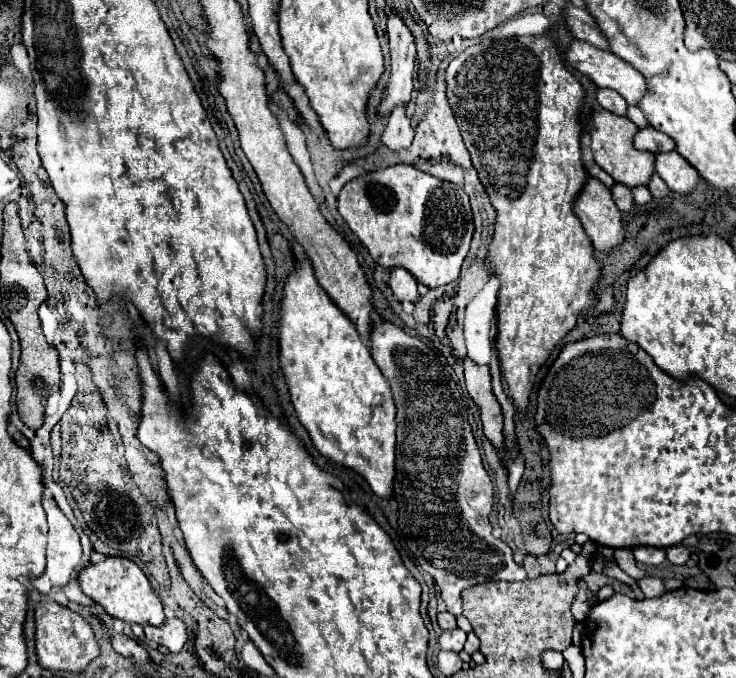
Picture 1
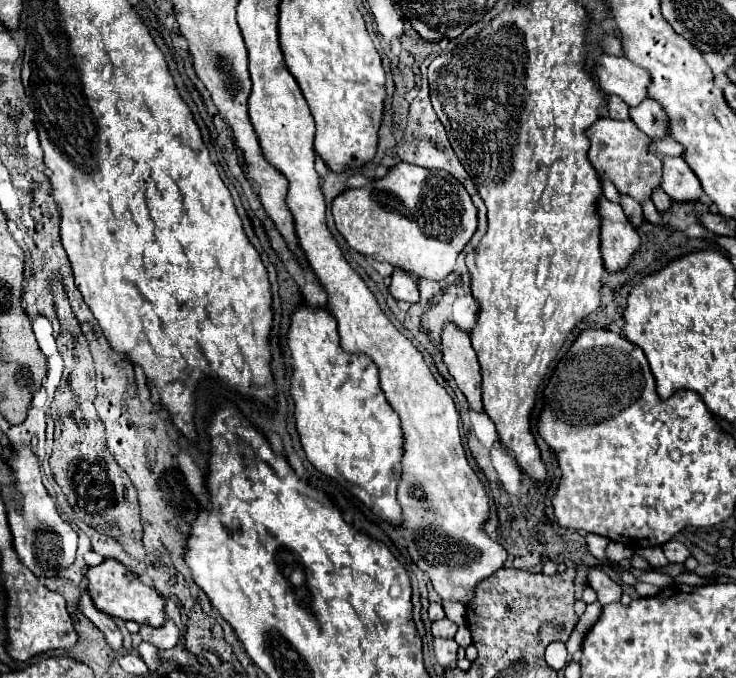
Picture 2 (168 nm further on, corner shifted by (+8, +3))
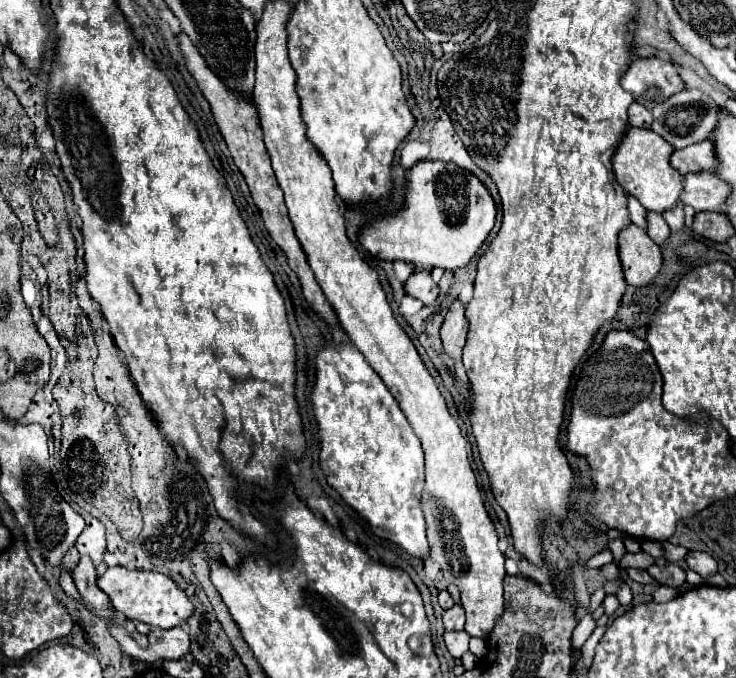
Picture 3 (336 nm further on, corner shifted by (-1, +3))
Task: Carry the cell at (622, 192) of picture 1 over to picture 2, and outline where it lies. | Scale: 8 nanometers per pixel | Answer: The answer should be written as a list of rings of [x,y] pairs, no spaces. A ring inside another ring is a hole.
[[[621,195],[621,207],[625,209],[625,215],[629,217],[629,221],[635,225],[635,227],[641,227],[641,223],[643,223],[643,209],[641,209],[641,205],[637,203],[637,201],[633,201],[631,197],[625,197],[625,195]]]

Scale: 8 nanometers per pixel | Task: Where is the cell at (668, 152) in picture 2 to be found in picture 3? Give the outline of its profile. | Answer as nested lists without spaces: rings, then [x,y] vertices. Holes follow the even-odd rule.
[[[700,141],[694,145],[688,145],[686,149],[678,149],[670,155],[670,165],[676,167],[682,175],[692,171],[710,171],[716,173],[716,157],[714,157],[714,145],[712,141]]]

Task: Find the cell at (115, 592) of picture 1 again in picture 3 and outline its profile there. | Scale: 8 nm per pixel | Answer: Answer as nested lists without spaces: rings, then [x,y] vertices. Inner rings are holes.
[[[108,567],[104,575],[98,577],[98,587],[108,593],[112,607],[120,613],[124,613],[132,621],[142,621],[152,627],[160,629],[170,629],[186,621],[194,607],[190,599],[186,597],[184,591],[180,591],[174,581],[162,573],[152,573],[152,571],[138,571],[138,569],[128,569],[126,567]]]

